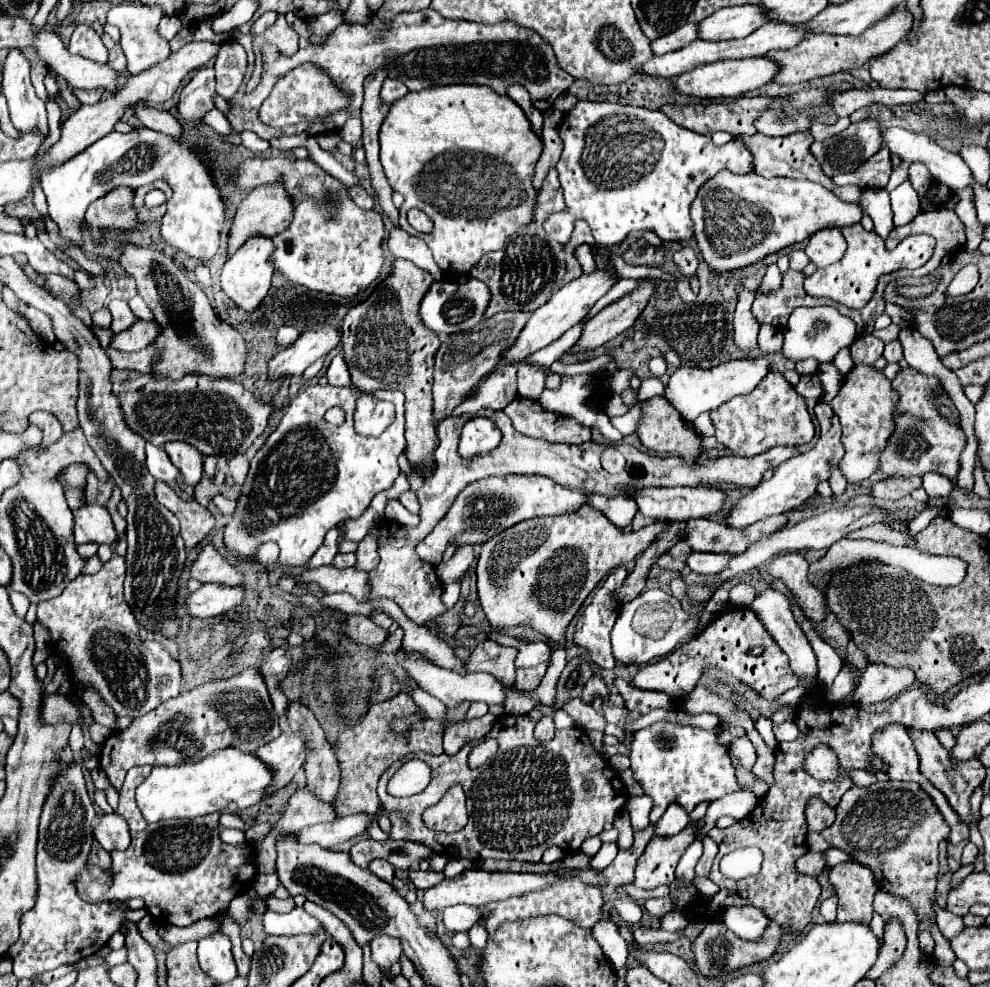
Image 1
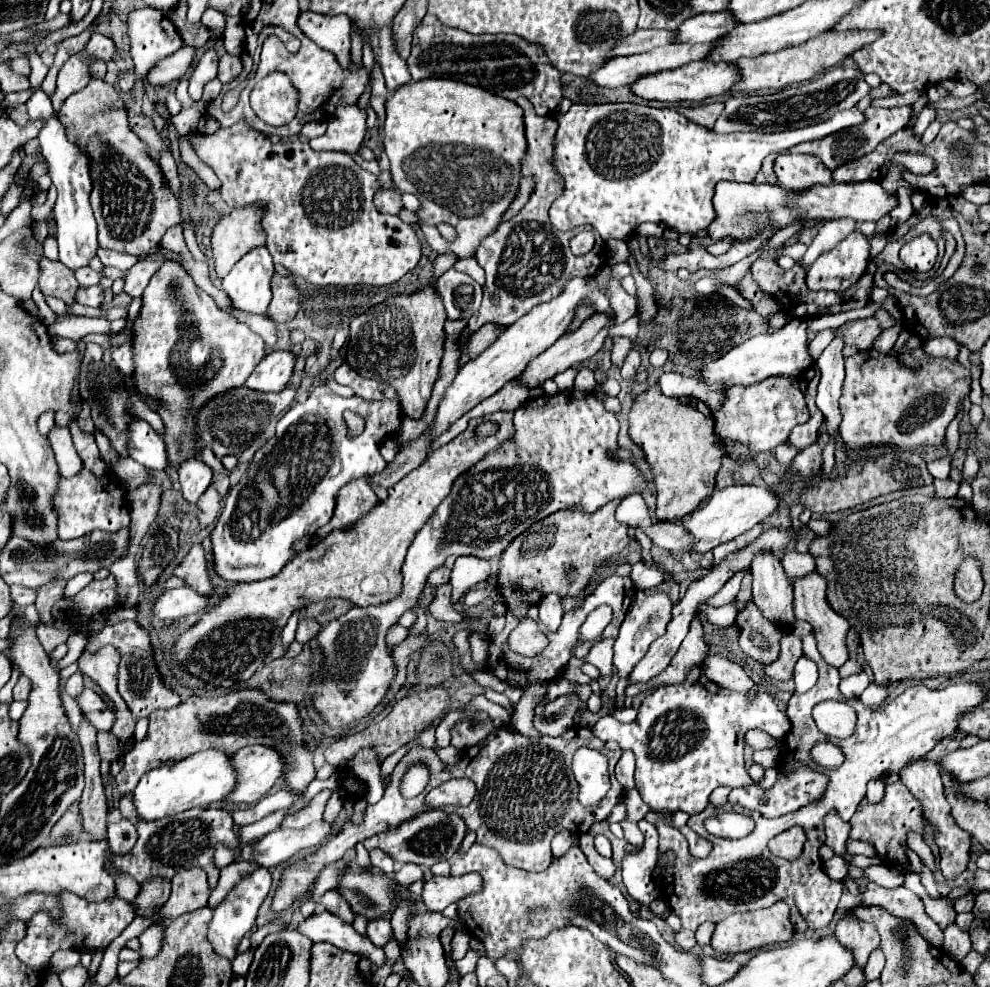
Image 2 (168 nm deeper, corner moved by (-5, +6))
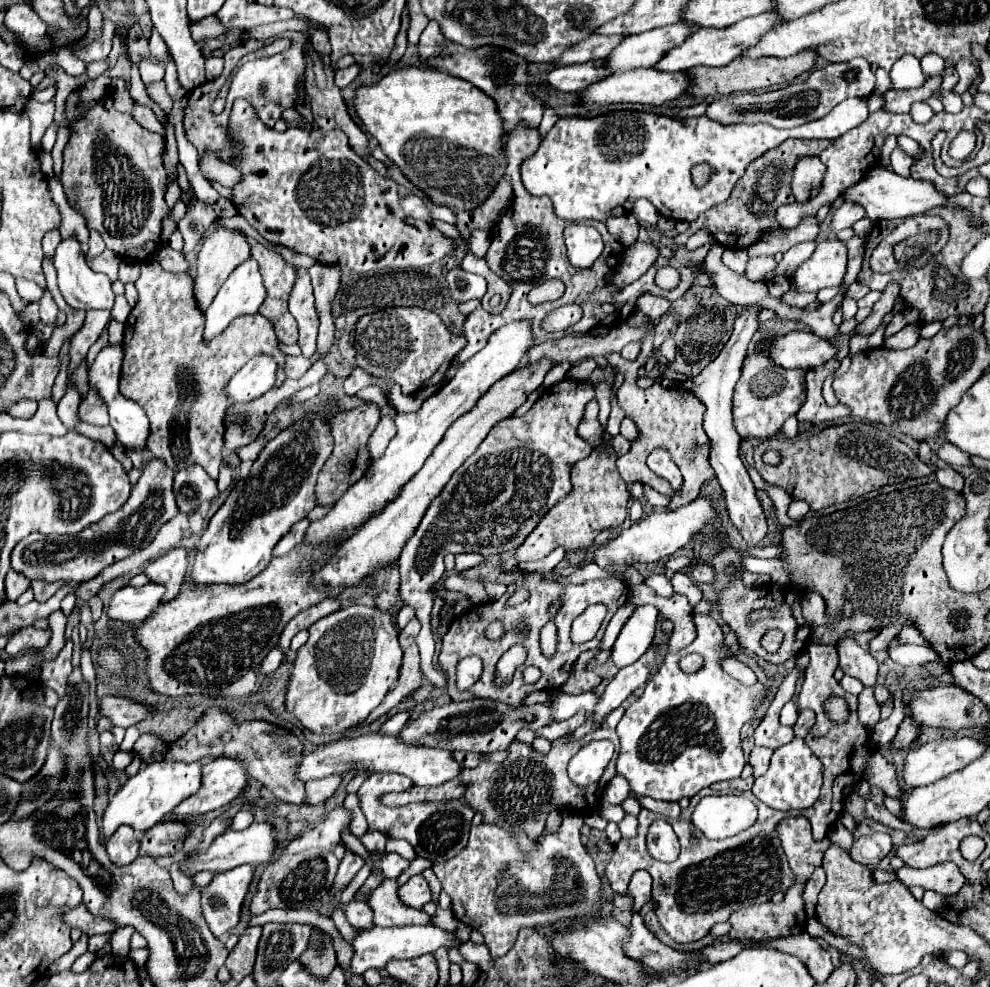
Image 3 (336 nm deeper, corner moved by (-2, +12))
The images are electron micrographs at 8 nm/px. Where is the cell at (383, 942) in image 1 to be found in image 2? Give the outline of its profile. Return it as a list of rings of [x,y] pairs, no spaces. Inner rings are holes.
[[[378,918],[368,922],[368,938],[374,942],[374,946],[382,948],[392,938],[392,924],[386,918]]]

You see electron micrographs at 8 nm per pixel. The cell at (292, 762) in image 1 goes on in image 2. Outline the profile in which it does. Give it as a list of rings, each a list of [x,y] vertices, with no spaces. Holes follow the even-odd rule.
[[[244,746],[232,756],[238,784],[226,798],[230,802],[258,802],[282,778],[286,760],[272,746]]]

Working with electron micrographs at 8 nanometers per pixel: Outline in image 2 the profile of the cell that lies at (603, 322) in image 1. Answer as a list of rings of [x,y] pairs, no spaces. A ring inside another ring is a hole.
[[[604,312],[592,314],[590,318],[586,318],[586,320],[580,324],[580,328],[572,330],[570,334],[564,334],[564,336],[558,338],[558,342],[554,342],[546,352],[542,352],[538,358],[534,358],[534,360],[526,366],[526,370],[522,372],[520,378],[524,380],[524,384],[526,384],[528,388],[534,388],[534,386],[546,382],[548,378],[554,378],[558,372],[564,372],[564,370],[576,366],[578,362],[584,362],[584,360],[592,358],[592,356],[604,346],[604,340],[608,338],[608,330],[610,330],[612,326],[614,326],[614,320],[612,320],[608,314],[604,314]]]

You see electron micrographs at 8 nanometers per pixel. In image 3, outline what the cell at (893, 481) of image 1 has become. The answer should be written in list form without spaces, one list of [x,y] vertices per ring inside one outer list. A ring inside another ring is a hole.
[[[845,422],[827,426],[811,438],[795,440],[791,444],[775,438],[763,440],[753,448],[753,460],[755,468],[767,482],[781,486],[795,500],[805,500],[811,510],[823,510],[833,504],[853,500],[853,496],[863,496],[885,484],[897,484],[909,478],[931,474],[929,466],[919,460],[917,452],[895,438],[889,428],[869,422]],[[769,448],[781,452],[779,466],[763,464],[761,456]]]

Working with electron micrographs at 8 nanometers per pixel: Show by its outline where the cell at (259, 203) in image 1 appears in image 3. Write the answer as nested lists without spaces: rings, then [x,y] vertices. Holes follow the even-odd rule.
[[[213,228],[209,232],[209,236],[203,240],[201,250],[197,254],[197,276],[195,276],[195,286],[193,286],[193,290],[195,290],[193,296],[195,296],[195,302],[201,312],[205,312],[207,306],[213,302],[215,294],[219,292],[219,288],[227,280],[227,276],[239,264],[243,264],[243,260],[249,258],[249,250],[251,248],[247,244],[247,238],[241,232],[231,232],[227,228]]]

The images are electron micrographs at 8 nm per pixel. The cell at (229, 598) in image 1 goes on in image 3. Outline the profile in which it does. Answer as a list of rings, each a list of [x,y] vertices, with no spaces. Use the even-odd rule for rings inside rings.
[[[145,584],[141,588],[125,586],[117,590],[109,600],[107,618],[127,624],[139,624],[161,604],[159,598],[163,592],[165,588],[161,584]]]

